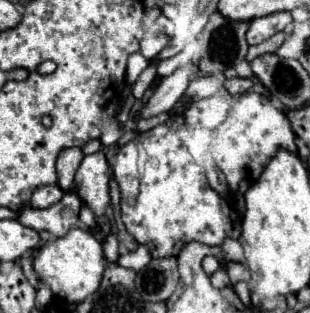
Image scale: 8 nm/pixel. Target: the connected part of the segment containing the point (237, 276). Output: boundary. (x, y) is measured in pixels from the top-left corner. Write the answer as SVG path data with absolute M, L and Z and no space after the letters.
M232 262L232 264L226 264L226 270L230 270L230 282L232 284L238 282L238 280L250 280L250 272L248 272L248 268L244 264Z

